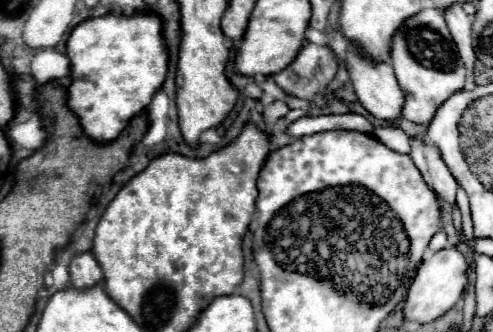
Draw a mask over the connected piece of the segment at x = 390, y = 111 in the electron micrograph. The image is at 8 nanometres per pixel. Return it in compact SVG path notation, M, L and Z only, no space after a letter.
M352 44L348 46L348 72L350 72L350 78L352 78L352 86L356 90L356 96L358 100L362 102L362 106L378 120L382 122L396 122L400 116L402 116L402 106L404 106L404 92L400 90L398 82L396 82L396 76L394 76L394 70L392 66L388 66L388 62L382 62L382 64L376 64L368 58L364 58Z

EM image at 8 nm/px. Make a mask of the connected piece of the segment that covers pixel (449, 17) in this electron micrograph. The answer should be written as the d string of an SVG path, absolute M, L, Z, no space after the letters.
M454 4L452 8L448 8L444 12L444 18L446 18L448 30L450 30L456 46L458 46L458 52L460 52L460 58L462 58L466 70L474 72L476 54L472 50L472 34L470 34L472 18L468 14L464 14L464 10L462 10L460 4Z

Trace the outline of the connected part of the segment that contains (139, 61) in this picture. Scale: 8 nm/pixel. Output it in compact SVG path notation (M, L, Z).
M136 12L132 16L104 14L88 18L72 30L66 42L66 54L72 62L68 106L80 118L84 132L96 142L114 140L130 124L130 120L152 102L154 92L164 84L168 74L168 48L164 48L164 36L160 36L160 20L156 20L152 12Z

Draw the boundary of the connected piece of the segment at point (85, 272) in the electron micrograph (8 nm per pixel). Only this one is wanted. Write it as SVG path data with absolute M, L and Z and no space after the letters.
M90 252L78 254L70 262L70 284L72 288L92 288L96 280L102 280L102 268Z

